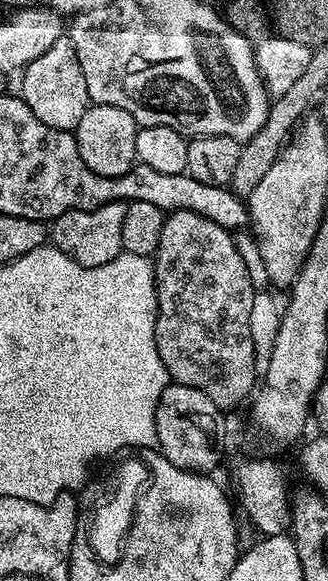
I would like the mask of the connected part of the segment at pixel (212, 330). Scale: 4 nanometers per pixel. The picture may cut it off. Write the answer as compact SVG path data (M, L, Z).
M171 211L160 229L160 245L152 262L158 287L154 336L167 376L200 389L223 409L238 407L246 398L247 402L256 387L256 356L248 325L256 288L240 257L237 238L200 213Z

